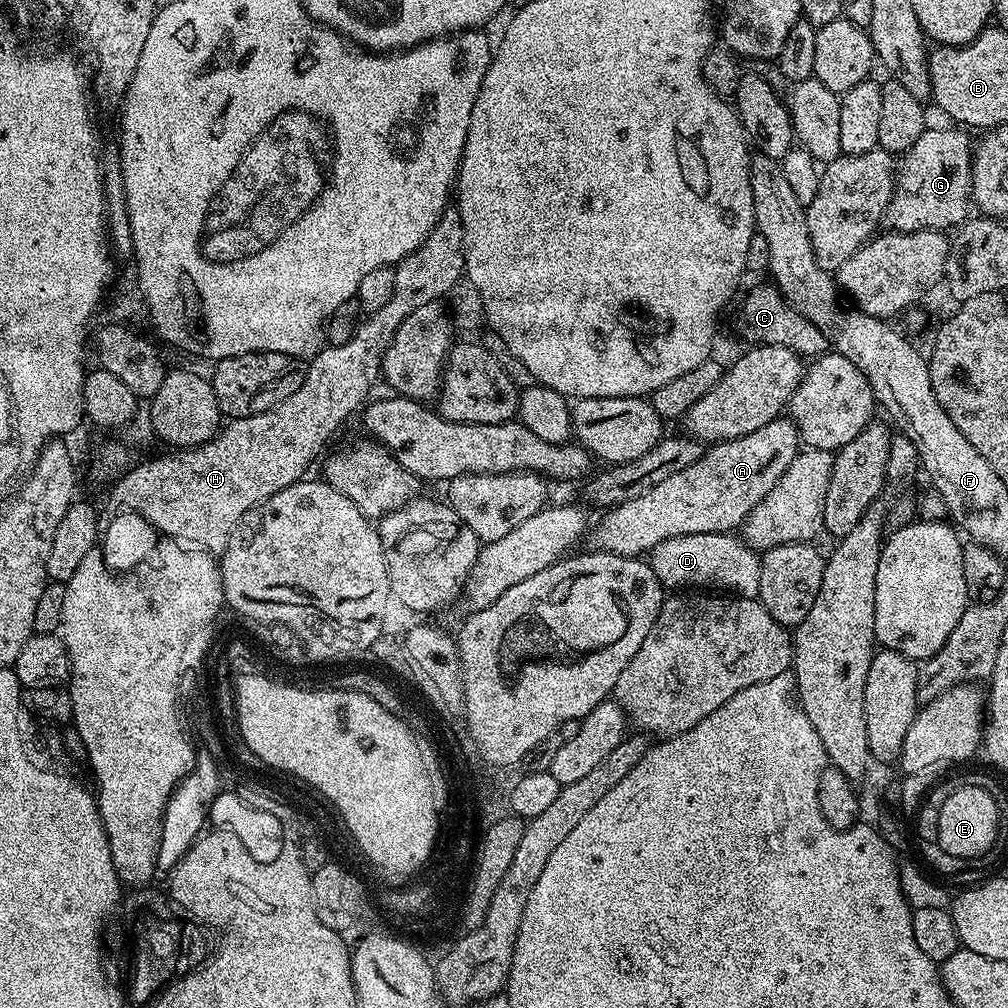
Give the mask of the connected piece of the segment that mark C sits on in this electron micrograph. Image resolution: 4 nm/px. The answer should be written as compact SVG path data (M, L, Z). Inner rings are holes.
M767 283L750 289L740 304L740 332L749 340L747 343L752 346L762 344L782 346L789 348L801 358L819 358L825 355L830 345L822 330L818 330L814 322L810 322L798 310L794 310L794 306L780 295L775 283Z

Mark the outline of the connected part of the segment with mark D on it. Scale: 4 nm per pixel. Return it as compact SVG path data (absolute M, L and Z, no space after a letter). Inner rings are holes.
M731 533L682 535L667 539L654 546L648 553L648 561L660 584L670 590L684 590L692 586L694 590L715 590L736 595L741 599L753 599L760 593L760 556L755 549L748 547L739 537Z

